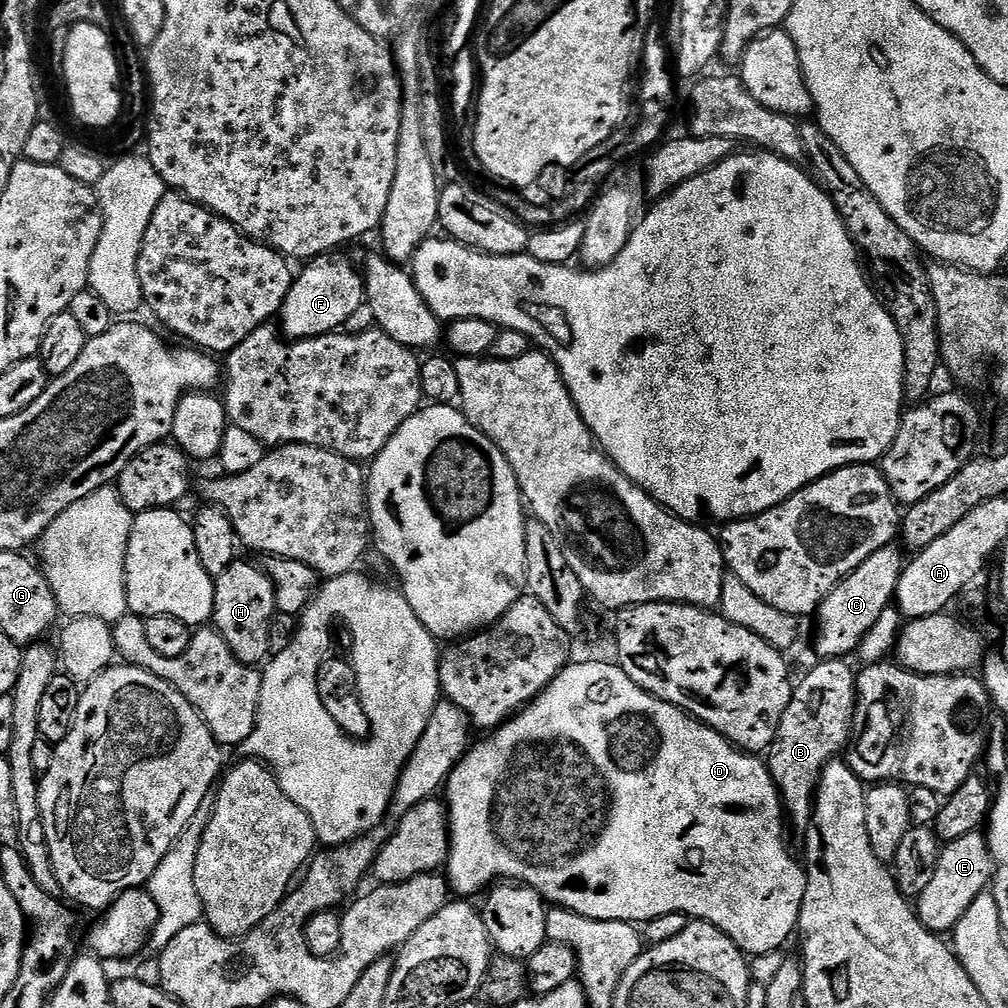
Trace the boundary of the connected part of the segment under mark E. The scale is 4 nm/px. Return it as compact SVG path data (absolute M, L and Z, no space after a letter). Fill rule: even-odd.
M979 831L966 834L957 841L945 843L940 849L938 866L934 870L934 878L926 885L926 890L915 901L916 915L931 932L937 934L951 933L962 914L970 910L970 906L992 883L992 855L988 849L988 841Z

